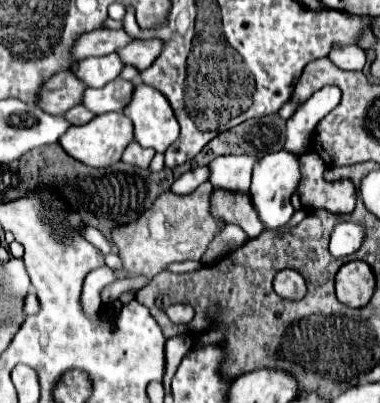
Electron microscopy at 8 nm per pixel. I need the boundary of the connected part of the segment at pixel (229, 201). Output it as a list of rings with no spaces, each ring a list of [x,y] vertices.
[[[215,189],[211,197],[211,213],[223,219],[225,223],[237,223],[249,239],[255,239],[265,229],[259,221],[259,215],[251,203],[249,193],[237,193],[227,189]]]

